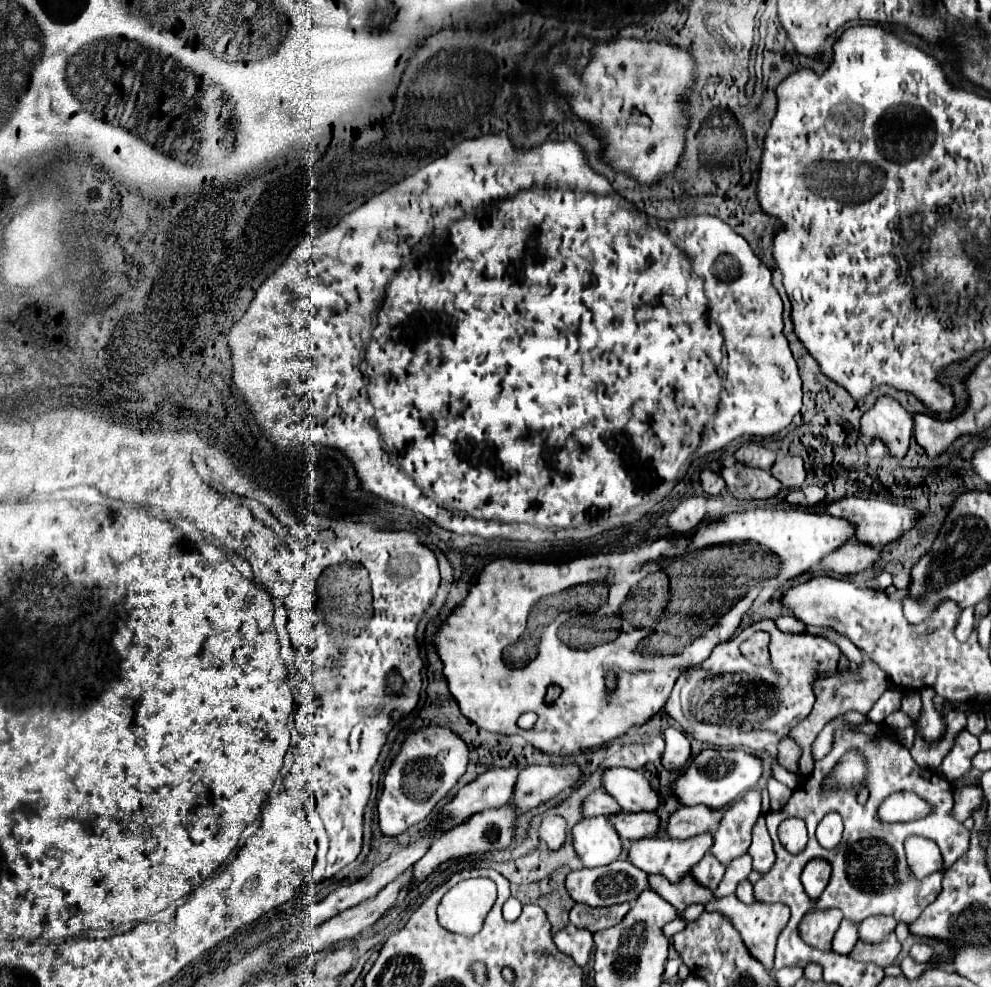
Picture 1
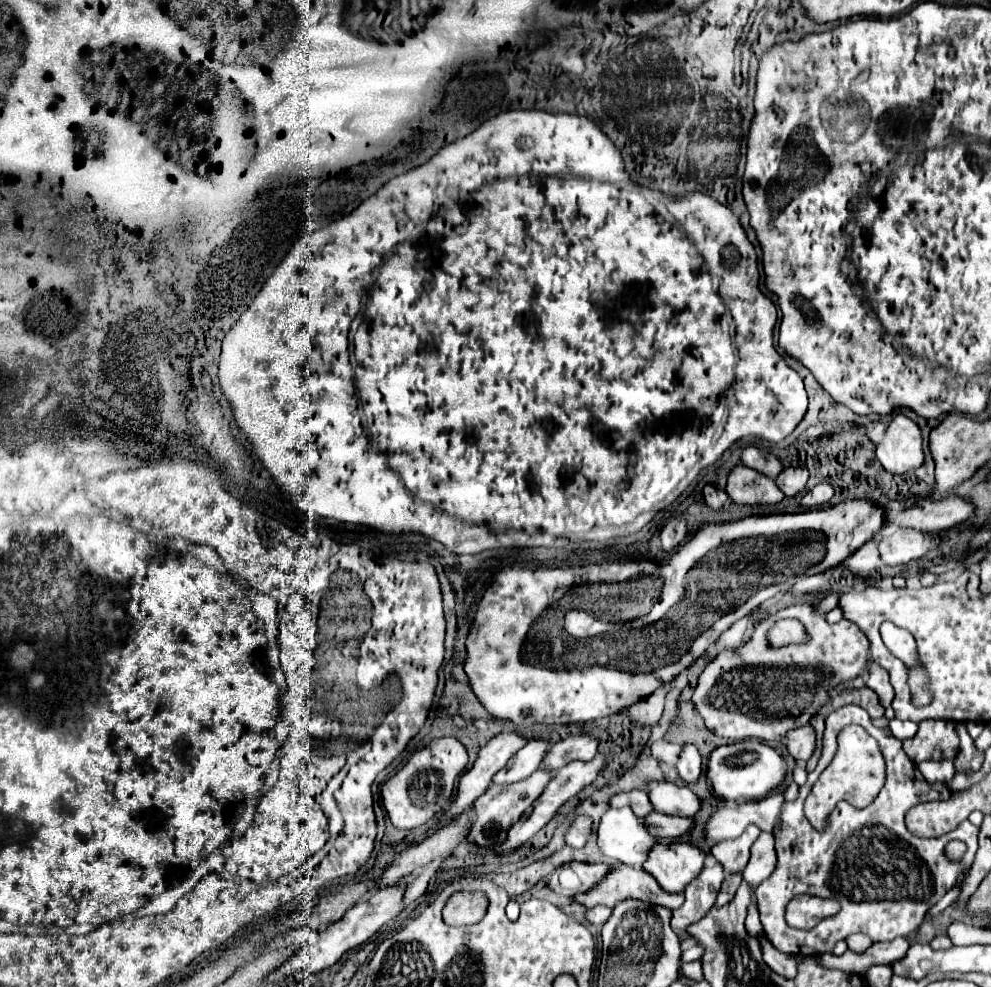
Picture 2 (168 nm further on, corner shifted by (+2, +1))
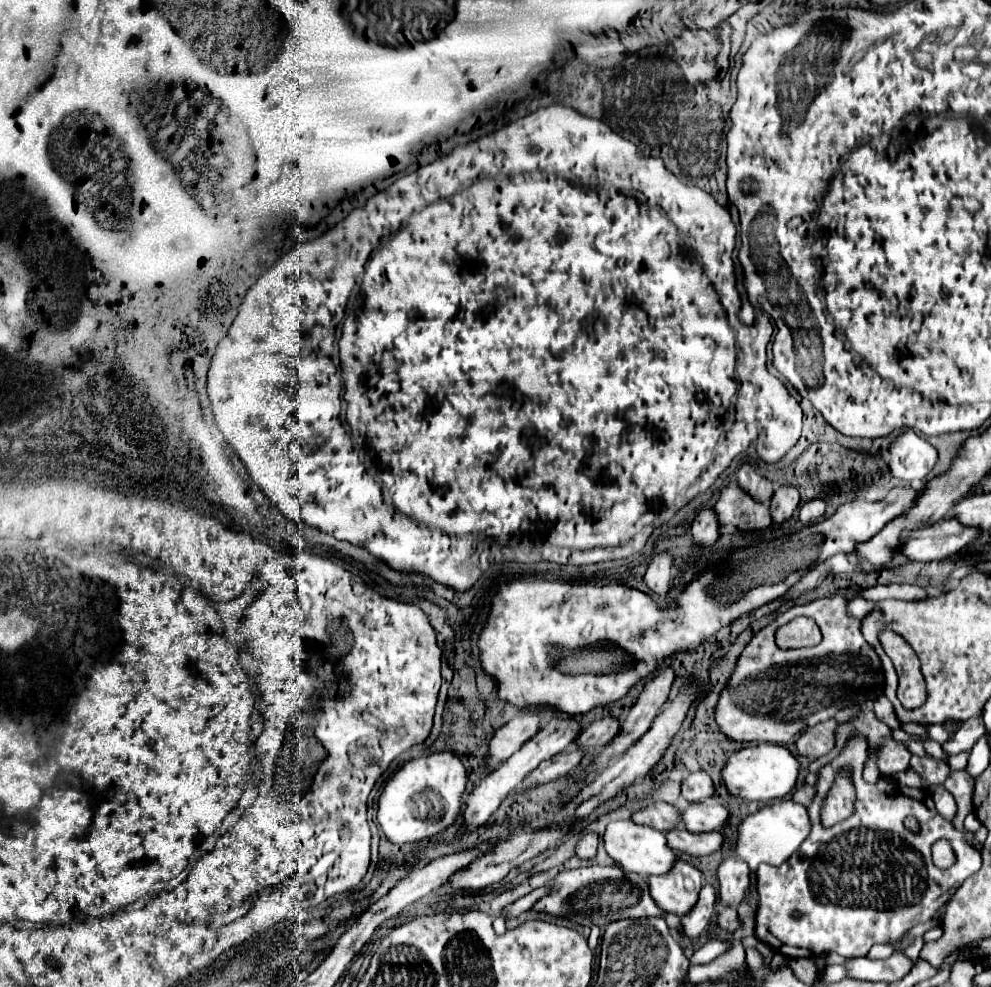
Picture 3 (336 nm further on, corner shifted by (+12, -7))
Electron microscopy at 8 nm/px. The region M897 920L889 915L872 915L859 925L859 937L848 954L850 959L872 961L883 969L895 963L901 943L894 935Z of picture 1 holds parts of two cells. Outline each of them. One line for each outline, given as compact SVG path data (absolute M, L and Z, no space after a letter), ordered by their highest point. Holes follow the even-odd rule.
M872 915L864 918L859 925L859 937L868 943L880 943L884 936L893 934L897 920L889 915Z
M890 934L884 936L880 943L868 943L866 940L858 939L848 956L851 960L872 961L884 969L895 963L901 949L901 943L896 935Z

